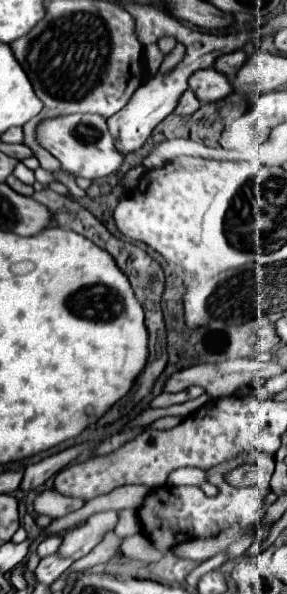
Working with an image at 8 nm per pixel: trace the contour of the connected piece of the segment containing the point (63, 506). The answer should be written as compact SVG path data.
M52 488L52 490L44 490L42 494L38 494L34 498L34 512L42 514L42 516L50 516L50 518L60 518L60 516L66 516L66 514L82 508L84 504L86 504L86 500L64 496Z

